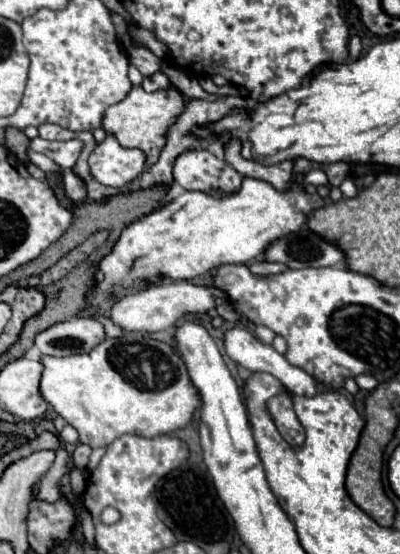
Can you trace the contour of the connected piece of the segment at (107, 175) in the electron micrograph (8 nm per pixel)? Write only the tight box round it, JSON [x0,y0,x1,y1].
[88,133,146,187]

